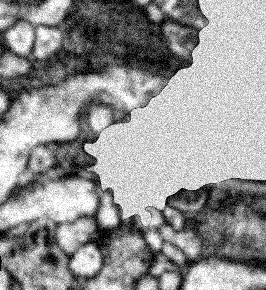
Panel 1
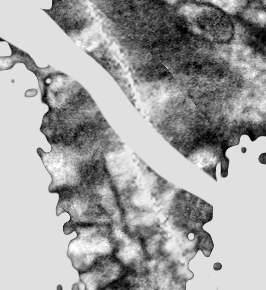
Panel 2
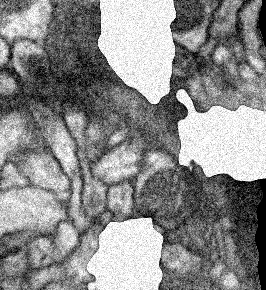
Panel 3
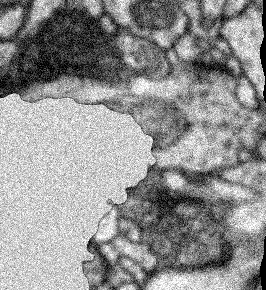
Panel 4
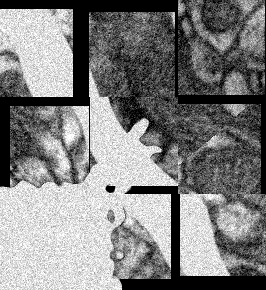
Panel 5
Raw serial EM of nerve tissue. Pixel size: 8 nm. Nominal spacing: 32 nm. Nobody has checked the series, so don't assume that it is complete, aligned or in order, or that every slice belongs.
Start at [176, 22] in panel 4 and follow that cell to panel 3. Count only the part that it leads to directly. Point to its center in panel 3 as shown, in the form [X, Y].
[184, 16]

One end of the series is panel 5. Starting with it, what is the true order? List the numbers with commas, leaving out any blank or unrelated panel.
5, 3, 2, 1, 4

